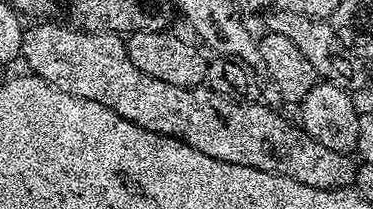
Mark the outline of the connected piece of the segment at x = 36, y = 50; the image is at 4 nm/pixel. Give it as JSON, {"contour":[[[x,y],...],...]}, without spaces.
{"contour":[[[44,21],[41,25],[27,26],[20,44],[20,57],[32,68],[29,70],[46,83],[58,87],[58,91],[102,103],[110,107],[110,111],[122,115],[122,119],[146,131],[158,133],[161,137],[177,137],[190,147],[202,151],[202,155],[210,155],[226,163],[238,163],[267,173],[278,173],[319,189],[342,189],[355,182],[357,162],[351,161],[353,158],[349,154],[330,151],[330,147],[318,143],[318,139],[314,139],[299,124],[291,125],[282,114],[275,113],[264,105],[252,105],[256,103],[248,99],[223,97],[218,91],[209,89],[207,84],[187,89],[174,87],[174,83],[166,83],[163,79],[154,79],[154,75],[146,75],[146,71],[140,71],[132,62],[125,38],[121,34],[89,31],[68,25]]]}

